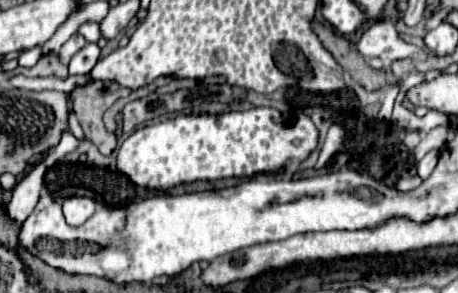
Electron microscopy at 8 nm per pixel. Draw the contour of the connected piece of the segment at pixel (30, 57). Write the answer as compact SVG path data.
M35 46L35 48L31 48L31 50L25 50L25 52L19 56L19 66L25 66L25 68L35 66L35 64L39 62L41 54L43 54L43 52L41 52L39 46Z

